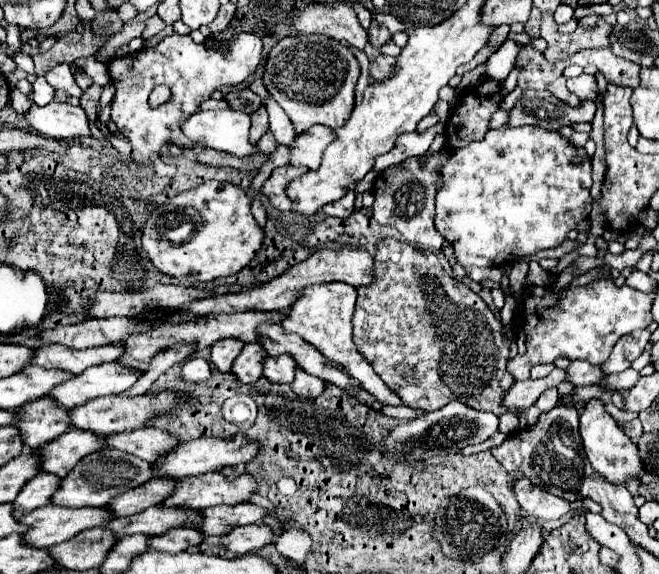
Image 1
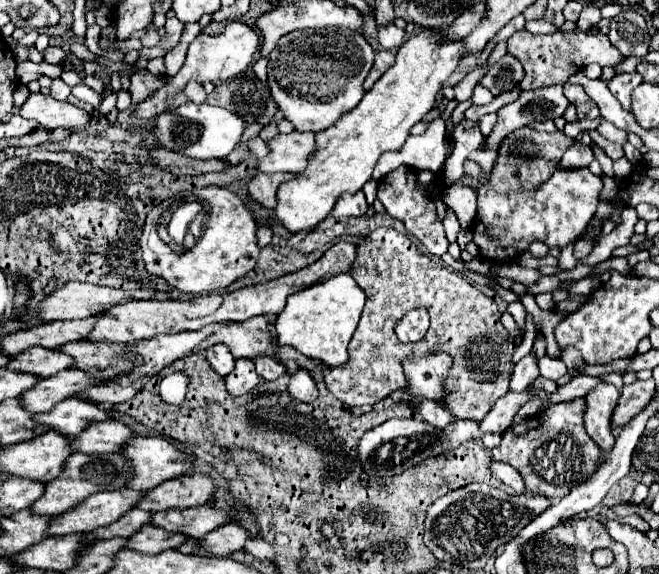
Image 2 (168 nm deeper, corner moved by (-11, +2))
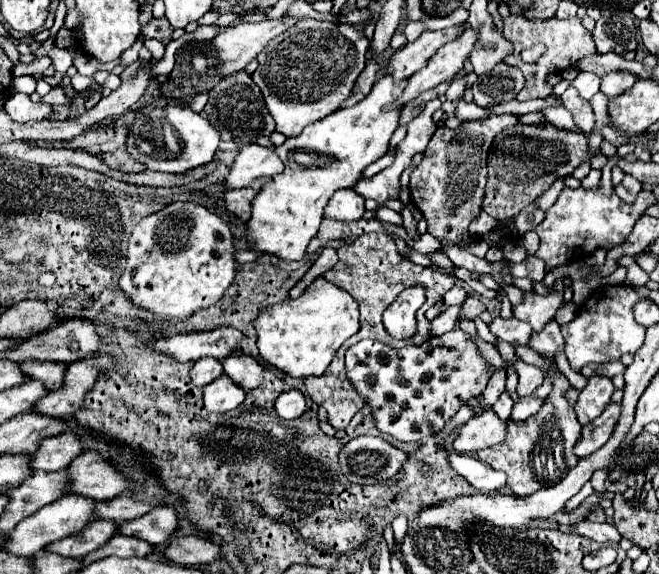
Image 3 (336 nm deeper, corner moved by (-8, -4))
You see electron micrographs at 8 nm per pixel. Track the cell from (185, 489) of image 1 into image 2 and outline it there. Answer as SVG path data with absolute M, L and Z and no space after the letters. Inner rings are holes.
M205 473L179 475L147 491L147 495L139 499L135 507L151 513L165 511L171 507L197 507L205 505L211 499L213 491L215 491L213 479Z

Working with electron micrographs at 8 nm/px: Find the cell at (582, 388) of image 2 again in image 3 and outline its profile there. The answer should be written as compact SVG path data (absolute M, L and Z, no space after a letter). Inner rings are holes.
M522 397L518 403L514 403L514 409L512 409L510 419L512 421L526 421L528 417L532 417L534 413L540 411L540 405L544 405L544 399L538 399L538 397Z

